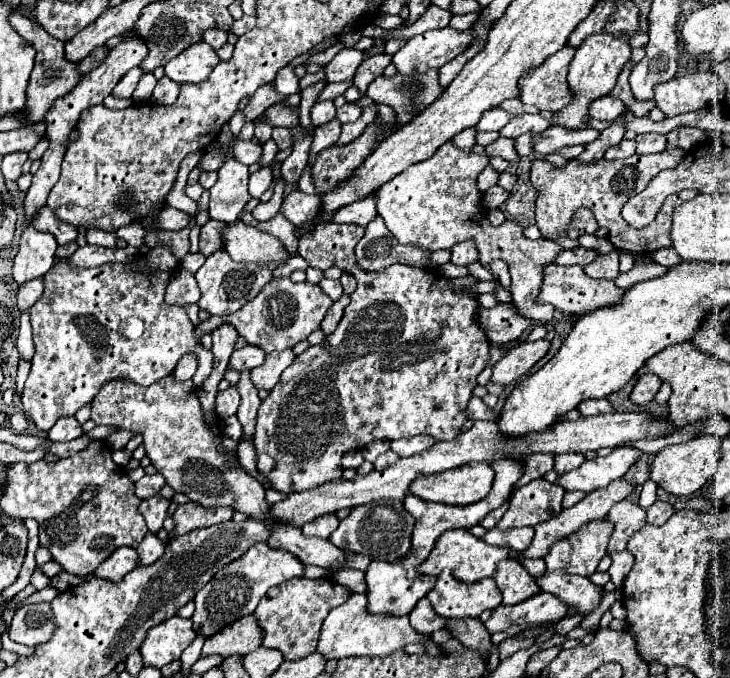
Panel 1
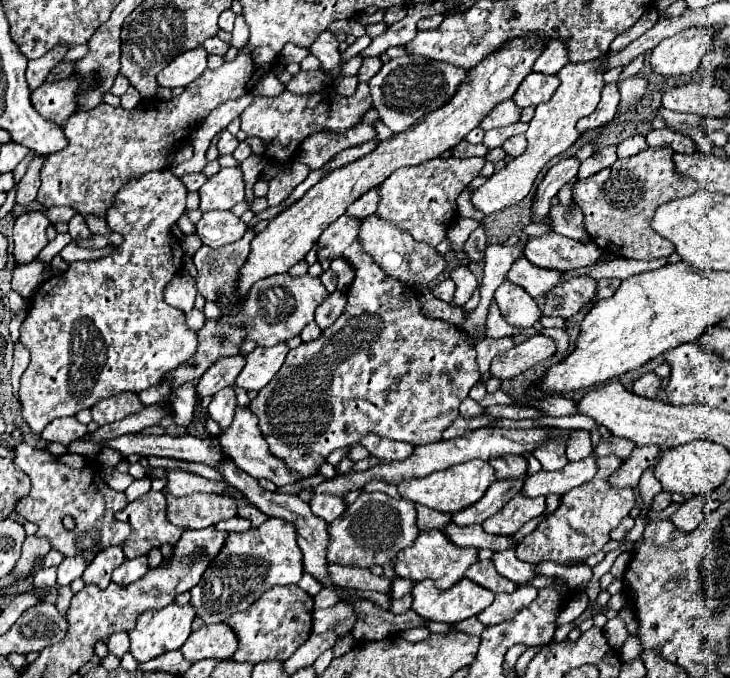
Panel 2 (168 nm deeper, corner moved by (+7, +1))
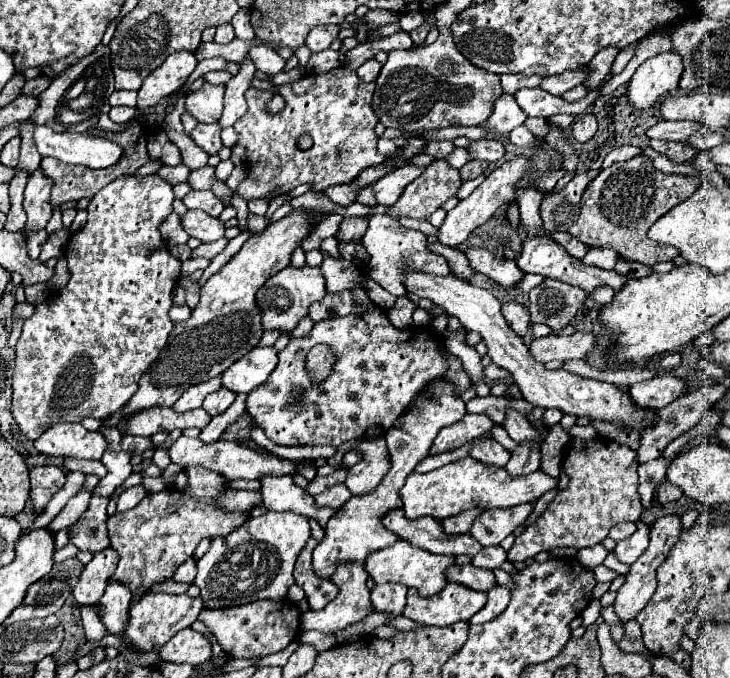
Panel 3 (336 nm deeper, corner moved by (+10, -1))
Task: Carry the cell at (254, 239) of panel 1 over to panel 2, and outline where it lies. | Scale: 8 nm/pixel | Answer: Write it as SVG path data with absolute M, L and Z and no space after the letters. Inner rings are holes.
M206 211L196 223L198 237L208 247L234 243L246 233L246 225L232 211Z

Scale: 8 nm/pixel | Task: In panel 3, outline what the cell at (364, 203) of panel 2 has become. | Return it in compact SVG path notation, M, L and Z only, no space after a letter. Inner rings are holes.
M405 165L389 175L385 175L383 179L379 179L377 183L373 183L373 195L377 197L377 205L393 205L401 191L423 173L425 167L415 167L415 165Z

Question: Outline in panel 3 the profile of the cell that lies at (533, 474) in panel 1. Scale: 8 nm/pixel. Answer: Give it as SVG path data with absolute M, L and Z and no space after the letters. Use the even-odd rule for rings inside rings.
M487 439L487 441L477 443L471 449L469 455L473 459L477 459L477 461L481 461L485 465L493 465L493 467L505 467L509 457L511 457L511 453L503 445L499 445L495 439Z

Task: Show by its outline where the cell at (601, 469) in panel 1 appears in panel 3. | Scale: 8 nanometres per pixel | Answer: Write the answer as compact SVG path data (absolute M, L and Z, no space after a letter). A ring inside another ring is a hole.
M465 457L423 475L411 473L405 485L399 489L399 495L403 501L405 517L415 519L423 515L431 515L435 519L445 519L473 507L503 509L503 507L515 507L521 503L535 503L541 495L555 489L557 485L559 485L559 479L547 475L541 469L523 477L511 477L507 475L505 469L491 469L481 461L473 461L473 457Z

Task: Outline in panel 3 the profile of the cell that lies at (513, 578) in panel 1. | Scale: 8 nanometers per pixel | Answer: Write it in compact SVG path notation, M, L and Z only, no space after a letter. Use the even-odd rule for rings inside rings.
M453 565L453 567L449 567L447 569L447 581L461 583L461 585L475 589L475 591L489 591L489 589L493 589L493 585L497 585L493 571L479 569L475 565L463 565L463 567Z

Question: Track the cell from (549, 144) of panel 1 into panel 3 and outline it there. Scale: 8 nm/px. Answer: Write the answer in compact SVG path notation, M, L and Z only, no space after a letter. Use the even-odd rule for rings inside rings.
M497 139L473 141L467 149L471 151L471 159L483 159L483 161L497 161L505 155L505 147Z

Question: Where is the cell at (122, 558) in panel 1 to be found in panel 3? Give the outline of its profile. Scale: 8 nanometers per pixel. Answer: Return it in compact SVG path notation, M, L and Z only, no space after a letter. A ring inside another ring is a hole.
M111 547L93 555L93 559L83 567L73 597L79 605L95 605L105 591L113 569L117 567L117 553Z

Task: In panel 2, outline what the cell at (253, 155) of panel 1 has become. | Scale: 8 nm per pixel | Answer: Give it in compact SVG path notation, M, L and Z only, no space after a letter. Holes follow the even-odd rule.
M222 131L218 135L218 143L216 143L220 155L232 155L232 151L238 147L238 139L230 133L230 131Z

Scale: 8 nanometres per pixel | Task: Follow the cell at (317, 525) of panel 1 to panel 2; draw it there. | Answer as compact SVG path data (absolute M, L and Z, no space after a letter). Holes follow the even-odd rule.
M316 495L312 497L310 507L314 515L324 519L326 523L332 523L346 511L346 501L344 497L336 497L336 495Z

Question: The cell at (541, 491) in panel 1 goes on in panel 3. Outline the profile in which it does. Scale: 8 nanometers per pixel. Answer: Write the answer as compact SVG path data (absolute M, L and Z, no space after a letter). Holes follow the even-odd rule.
M531 503L517 505L513 509L489 509L489 513L481 513L477 517L477 521L473 523L469 533L483 547L499 545L509 533L513 533L519 525L523 525L527 521L531 511L533 511Z

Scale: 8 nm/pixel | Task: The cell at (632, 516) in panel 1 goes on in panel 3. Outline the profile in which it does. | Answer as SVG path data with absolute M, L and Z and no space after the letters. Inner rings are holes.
M617 523L617 525L611 527L609 537L611 537L613 541L623 541L623 539L631 537L631 535L635 533L635 529L637 529L635 523Z

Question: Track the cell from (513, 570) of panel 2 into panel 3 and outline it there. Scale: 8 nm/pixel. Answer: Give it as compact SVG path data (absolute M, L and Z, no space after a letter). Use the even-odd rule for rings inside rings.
M499 545L485 547L481 553L477 553L473 557L473 565L481 567L481 569L489 569L489 571L499 569L505 561L507 561L507 551L503 547L499 547Z

